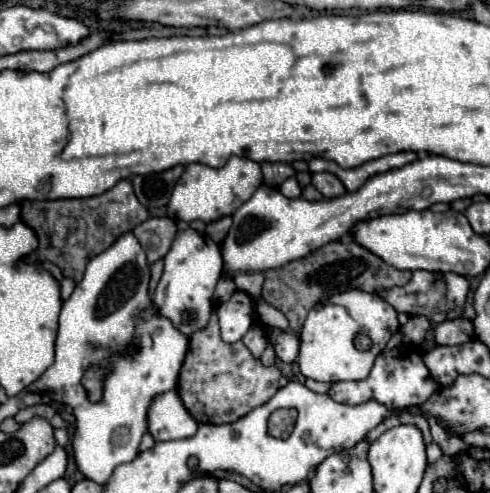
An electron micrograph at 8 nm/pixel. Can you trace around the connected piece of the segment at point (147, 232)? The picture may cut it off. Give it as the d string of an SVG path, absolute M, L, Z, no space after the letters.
M162 216L162 218L148 218L146 222L138 224L132 232L142 244L148 264L154 264L156 260L164 258L164 254L170 250L170 244L176 236L176 222Z

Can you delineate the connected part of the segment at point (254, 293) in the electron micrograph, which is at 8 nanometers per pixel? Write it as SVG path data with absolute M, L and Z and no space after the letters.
M236 274L234 282L238 286L238 290L250 294L252 298L258 298L262 294L262 274Z

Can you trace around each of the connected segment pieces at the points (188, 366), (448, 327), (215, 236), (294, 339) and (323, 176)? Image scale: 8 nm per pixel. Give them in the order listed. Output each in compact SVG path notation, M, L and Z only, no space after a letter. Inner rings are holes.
M212 312L206 328L190 336L190 350L184 358L176 390L186 410L198 423L230 424L246 416L252 408L268 402L280 388L278 378L280 370L276 366L262 366L260 360L256 360L242 342L226 344L220 338L218 316L216 312ZM201 402L204 404L204 411L200 409Z
M454 318L442 324L436 324L432 328L432 334L436 344L448 344L448 346L464 344L474 338L474 324L468 318Z
M222 216L222 220L214 220L210 224L206 224L206 234L214 240L214 242L222 242L224 236L228 234L228 228L232 224L232 218L230 216Z
M280 332L274 340L276 356L282 362L294 362L296 356L298 356L298 344L300 344L300 340L294 332Z
M320 172L320 174L312 174L312 186L324 196L324 198L338 198L346 194L346 188L342 186L342 182L330 174L330 172Z

